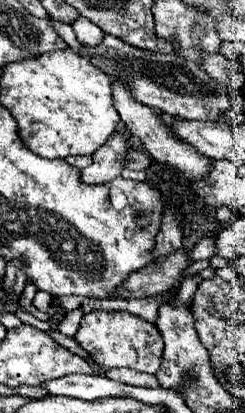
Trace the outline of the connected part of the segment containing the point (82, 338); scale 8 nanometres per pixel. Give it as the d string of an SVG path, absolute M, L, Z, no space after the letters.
M94 310L84 314L80 328L76 332L76 340L104 370L118 366L118 368L132 368L138 372L156 374L162 360L162 348L164 348L162 336L156 330L156 326L130 312Z

